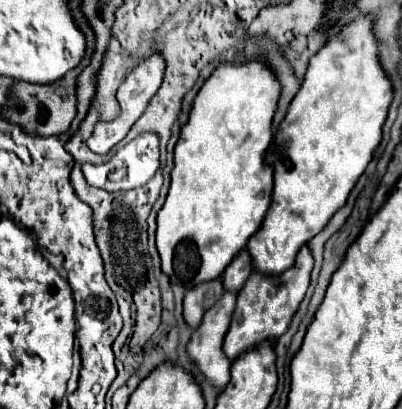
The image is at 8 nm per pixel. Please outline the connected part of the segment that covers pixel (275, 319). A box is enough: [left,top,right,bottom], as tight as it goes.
[223,245,313,359]

